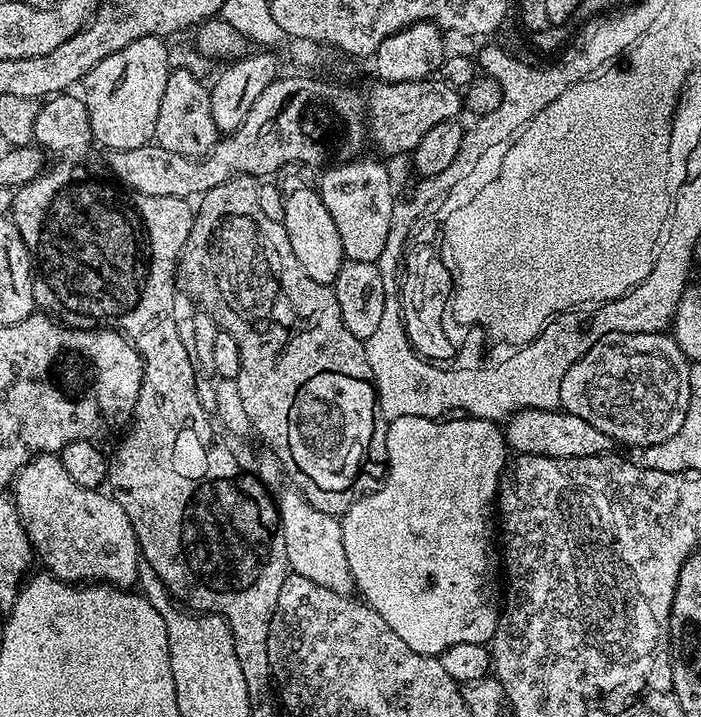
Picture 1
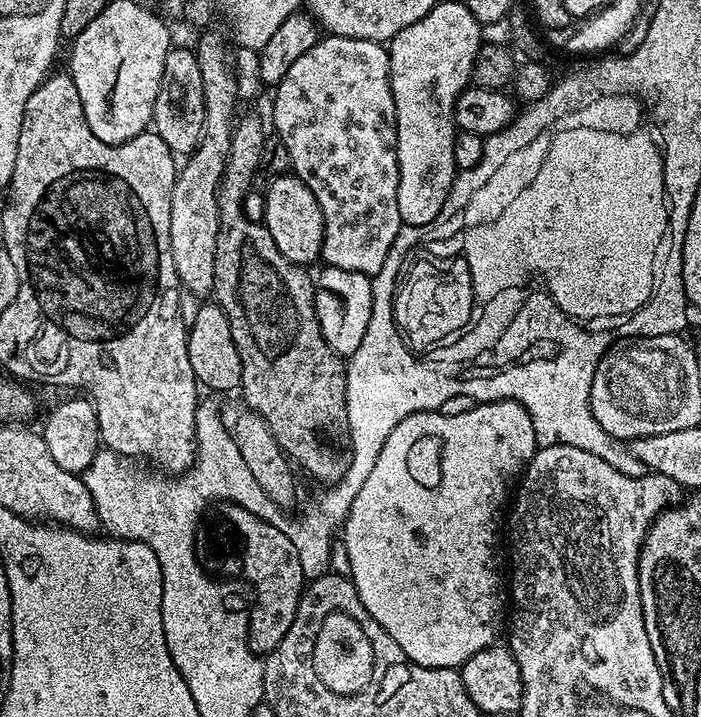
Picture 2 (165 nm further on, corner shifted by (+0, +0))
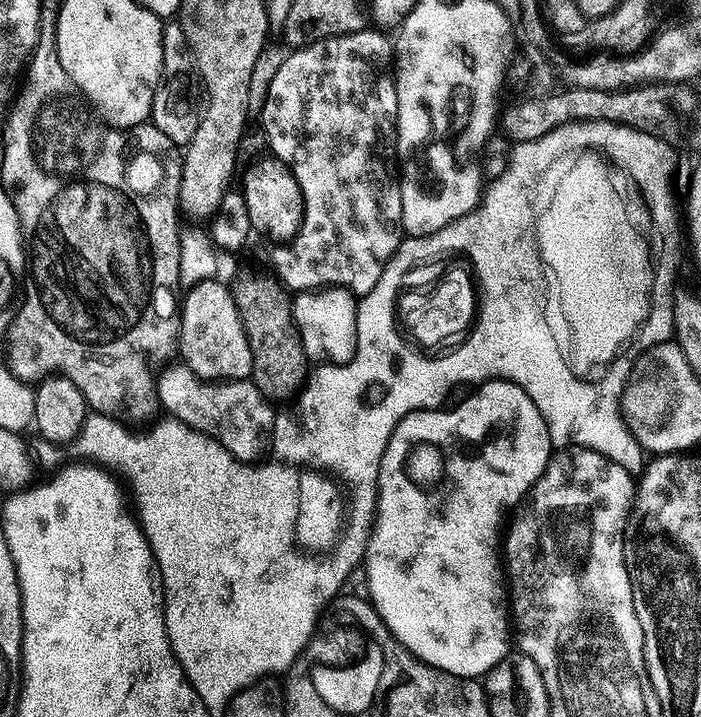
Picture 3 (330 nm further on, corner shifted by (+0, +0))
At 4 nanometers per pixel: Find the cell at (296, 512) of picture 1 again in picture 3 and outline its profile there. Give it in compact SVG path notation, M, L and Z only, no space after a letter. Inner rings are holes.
M175 362L164 373L159 373L156 382L156 398L161 409L176 420L181 420L186 426L214 438L231 456L245 462L256 462L265 455L270 444L272 423L277 414L275 407L271 408L269 397L261 392L257 384L247 380L203 380L194 370L190 370L182 362Z

